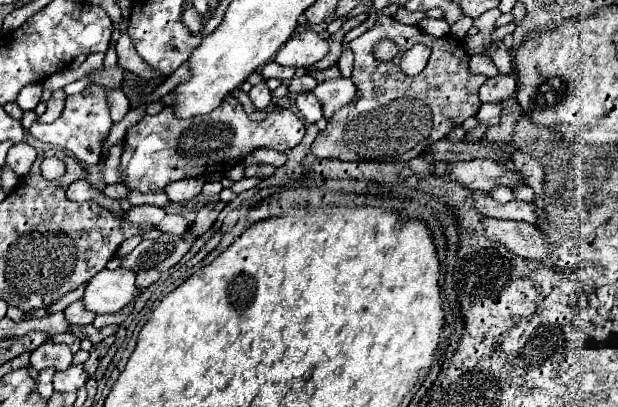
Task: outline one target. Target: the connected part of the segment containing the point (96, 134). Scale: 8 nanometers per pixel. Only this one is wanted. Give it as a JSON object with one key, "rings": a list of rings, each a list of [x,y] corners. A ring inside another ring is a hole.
{"rings":[[[88,84],[80,94],[66,98],[66,106],[58,122],[34,124],[34,128],[30,128],[30,134],[42,142],[50,142],[68,150],[80,164],[90,166],[90,164],[100,162],[102,142],[106,140],[110,128],[112,128],[112,120],[110,120],[110,110],[108,110],[106,88],[100,84]]]}

